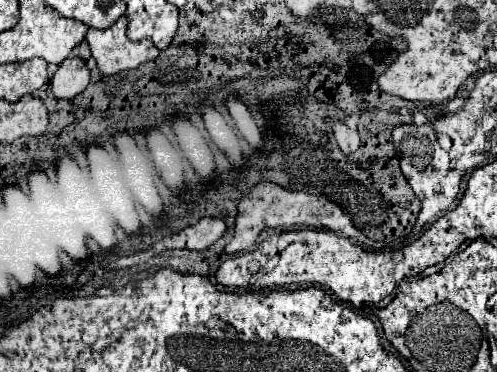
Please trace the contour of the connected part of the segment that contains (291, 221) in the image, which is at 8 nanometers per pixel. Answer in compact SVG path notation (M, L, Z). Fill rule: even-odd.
M261 182L257 186L253 186L247 196L239 202L237 206L237 224L235 224L235 236L231 240L231 244L225 248L227 254L237 254L241 250L249 250L259 232L263 232L265 228L323 228L335 234L343 234L351 240L361 240L363 236L355 230L355 226L351 224L351 220L327 198L319 198L319 196L311 196L307 192L293 192L293 190L285 190L277 184L271 182Z

